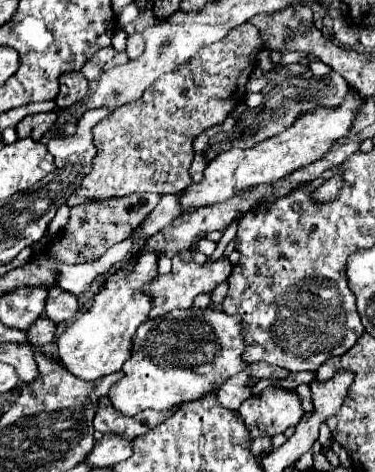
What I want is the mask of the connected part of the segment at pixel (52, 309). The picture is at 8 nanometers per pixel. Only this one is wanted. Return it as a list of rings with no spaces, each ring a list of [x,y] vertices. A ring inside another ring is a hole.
[[[51,289],[49,291],[49,297],[47,297],[45,313],[55,323],[73,319],[79,313],[77,295],[69,293],[69,291],[63,291],[63,289]]]

